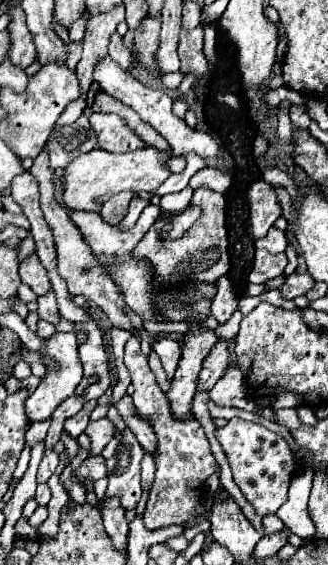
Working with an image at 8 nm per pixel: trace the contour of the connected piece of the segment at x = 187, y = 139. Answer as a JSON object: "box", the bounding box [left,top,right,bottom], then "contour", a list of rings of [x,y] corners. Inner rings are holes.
{"box":[93,56,221,160],"contour":[[[109,56],[103,58],[103,62],[97,64],[93,78],[99,82],[99,86],[101,86],[103,92],[107,92],[107,94],[111,94],[113,98],[121,100],[125,106],[133,108],[133,110],[141,116],[143,122],[151,124],[151,126],[169,142],[169,146],[171,146],[171,150],[173,150],[173,156],[185,156],[185,154],[189,154],[189,152],[195,152],[195,154],[199,154],[199,156],[205,158],[205,160],[211,160],[211,158],[217,160],[217,158],[221,156],[221,146],[215,142],[215,138],[213,138],[211,134],[207,134],[207,132],[203,132],[203,130],[199,130],[199,128],[189,128],[185,120],[181,120],[181,118],[177,118],[177,116],[173,114],[173,108],[171,108],[171,106],[173,106],[173,98],[171,98],[167,92],[163,92],[163,90],[153,90],[153,88],[141,84],[141,82],[135,80],[129,72],[123,72],[123,70],[119,68],[119,64],[115,64]]]}

